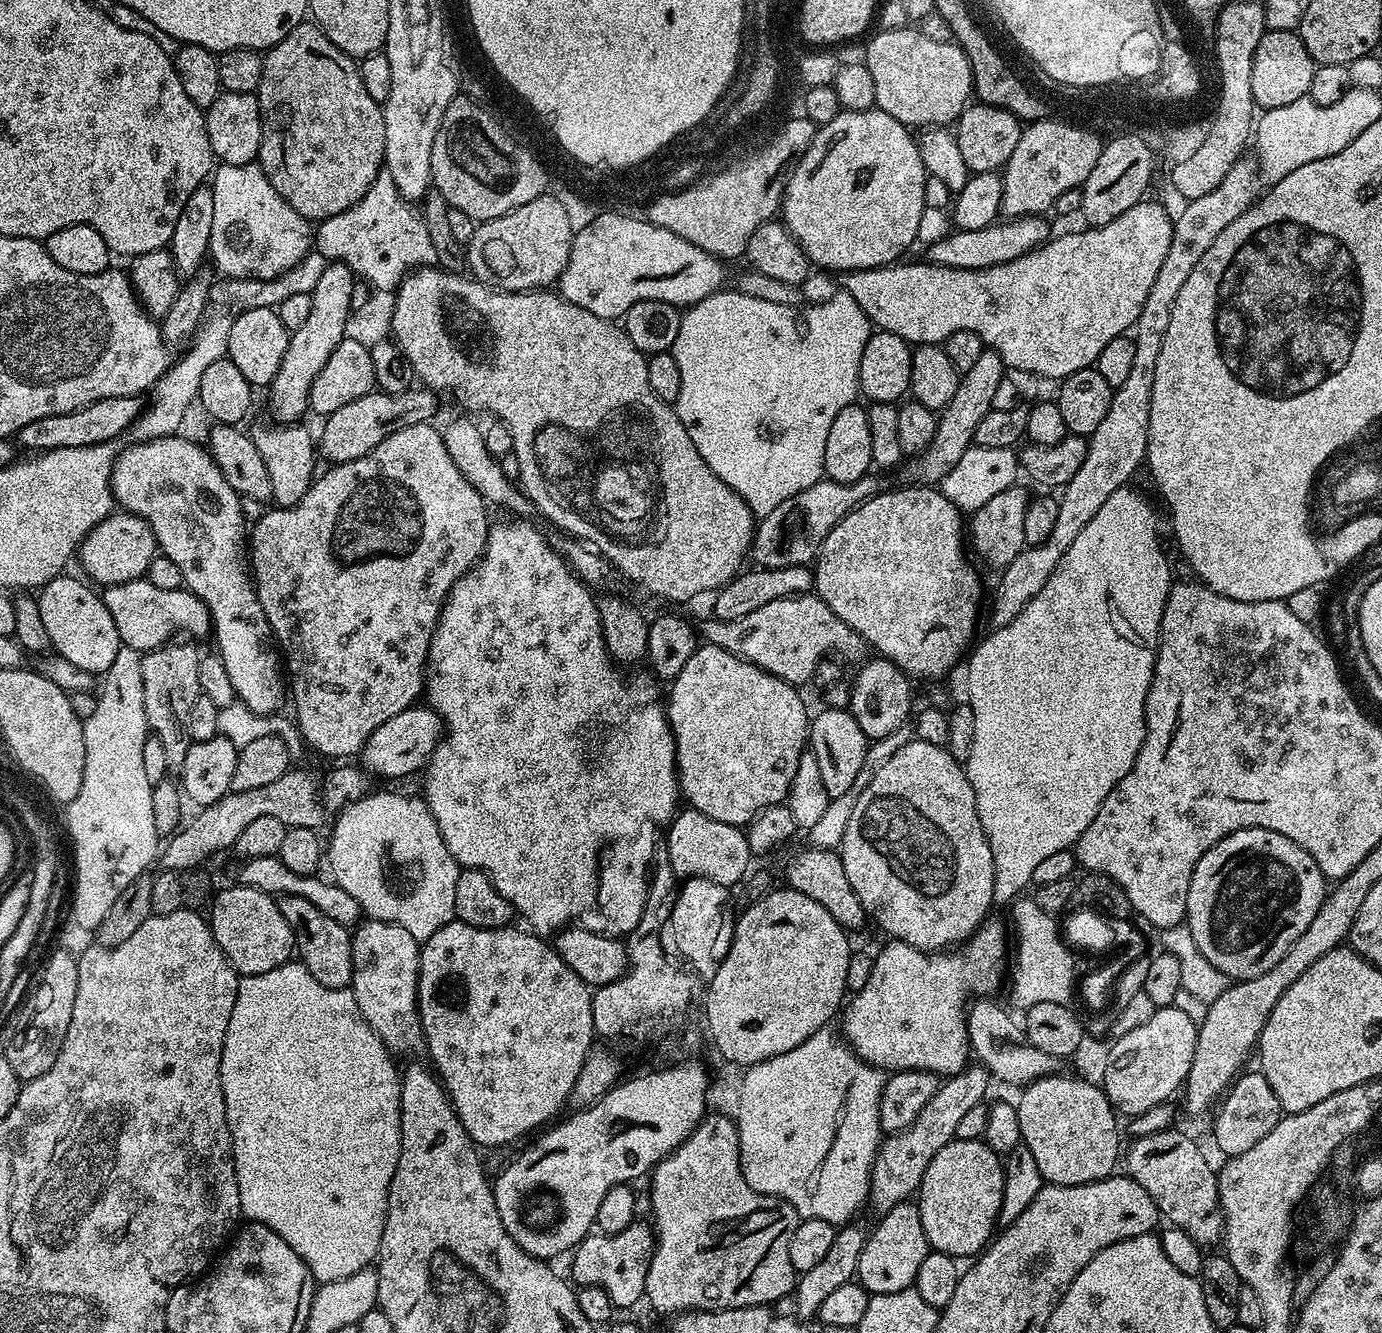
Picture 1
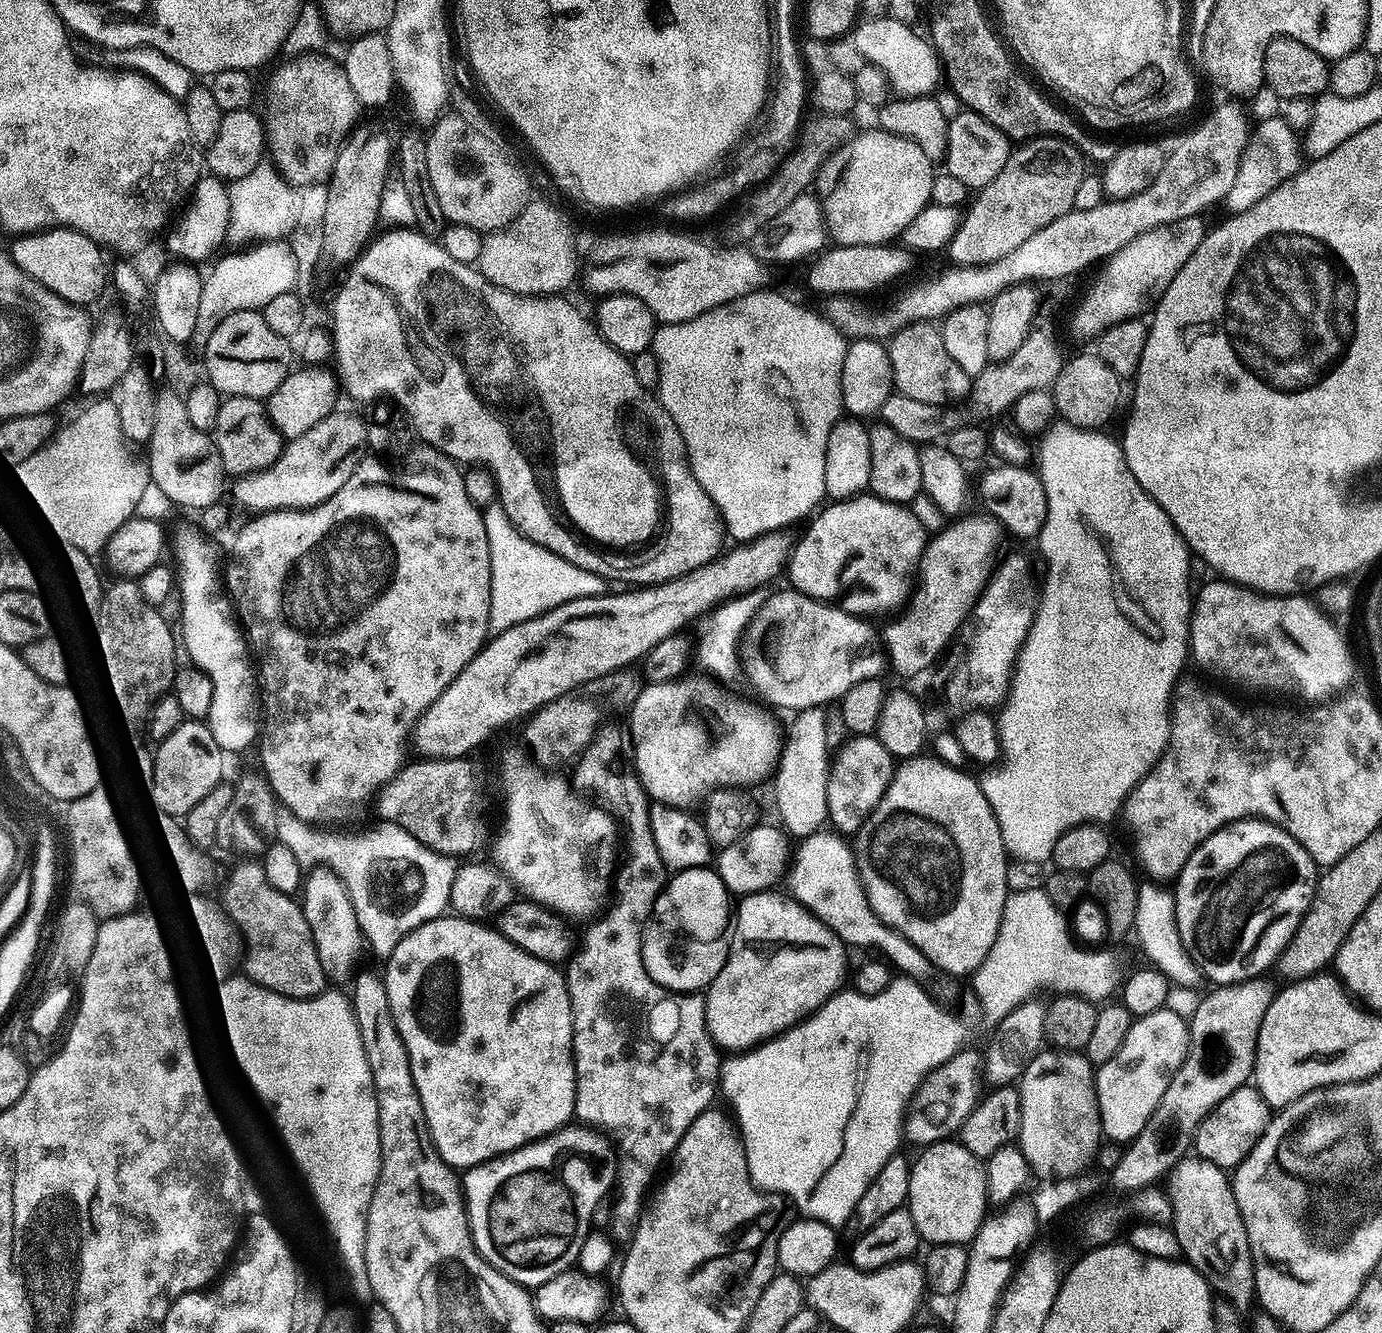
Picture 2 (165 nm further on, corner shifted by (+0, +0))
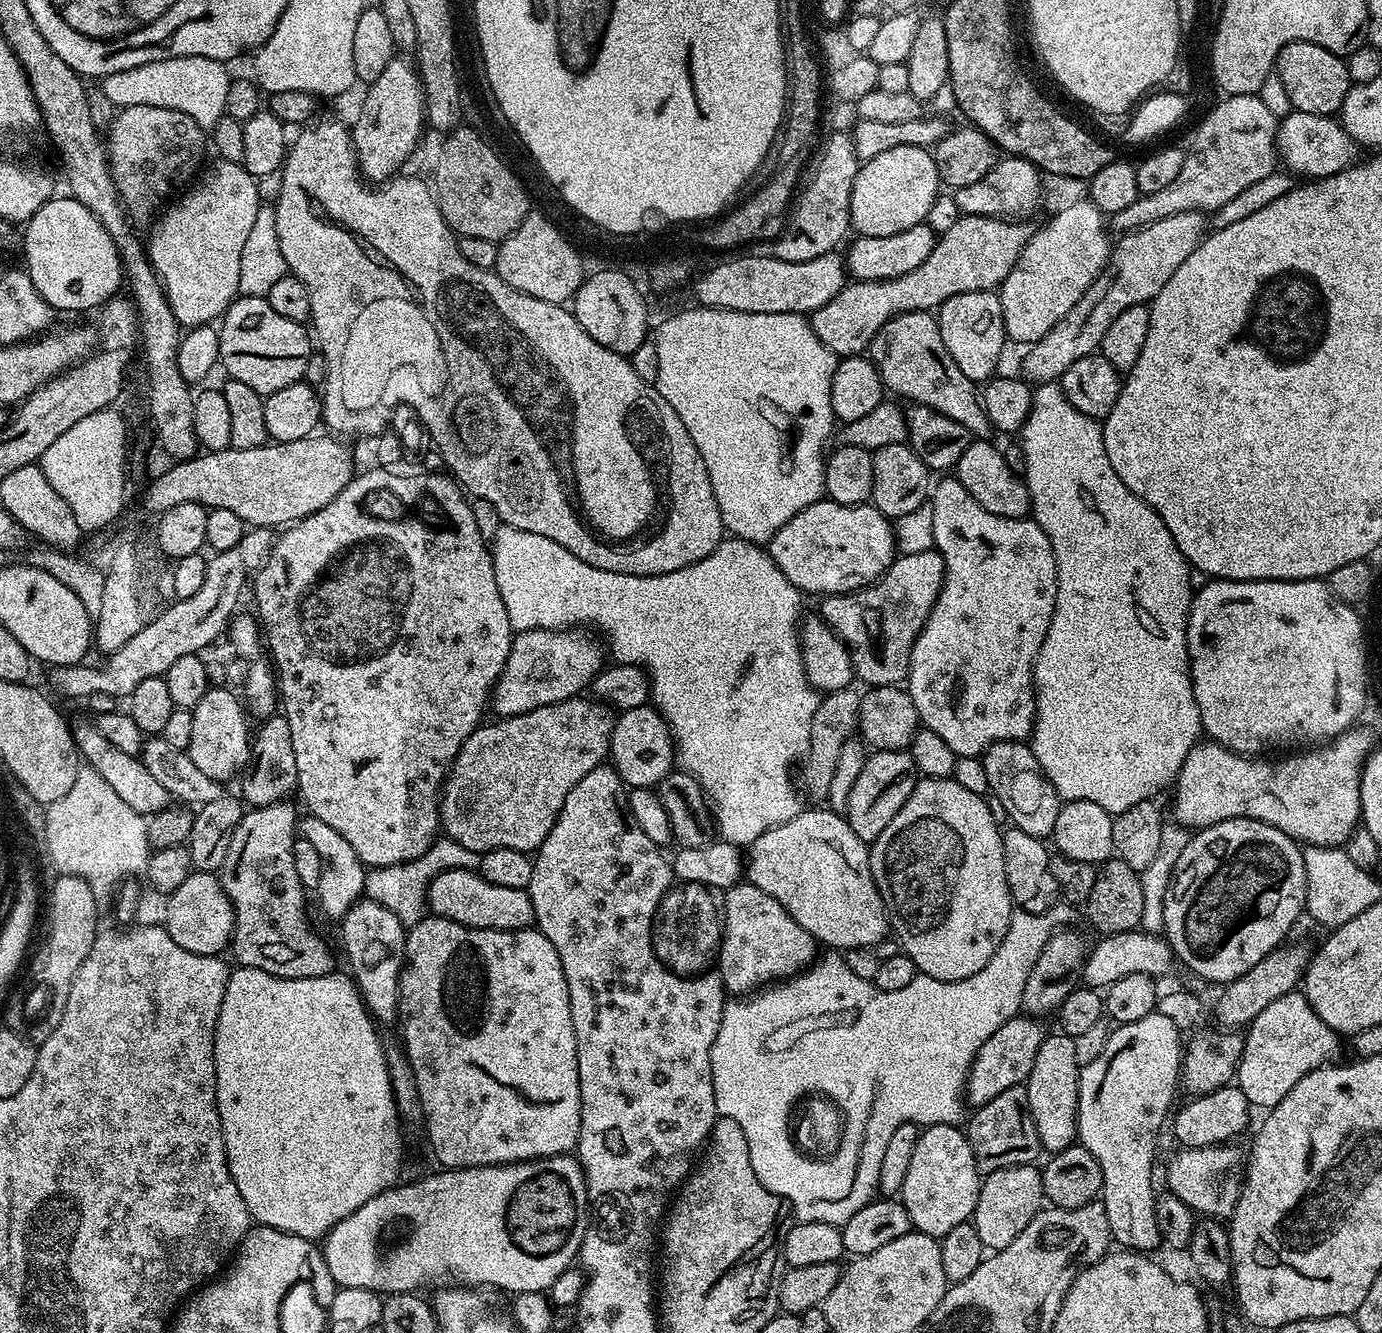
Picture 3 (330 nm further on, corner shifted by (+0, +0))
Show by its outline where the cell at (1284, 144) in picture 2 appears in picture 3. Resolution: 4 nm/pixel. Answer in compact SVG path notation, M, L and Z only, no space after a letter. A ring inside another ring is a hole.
M1293 110L1279 121L1276 129L1276 150L1279 163L1289 173L1297 177L1304 176L1300 178L1319 178L1333 176L1344 168L1351 168L1357 159L1358 145L1350 138L1350 134L1346 134L1339 119Z

